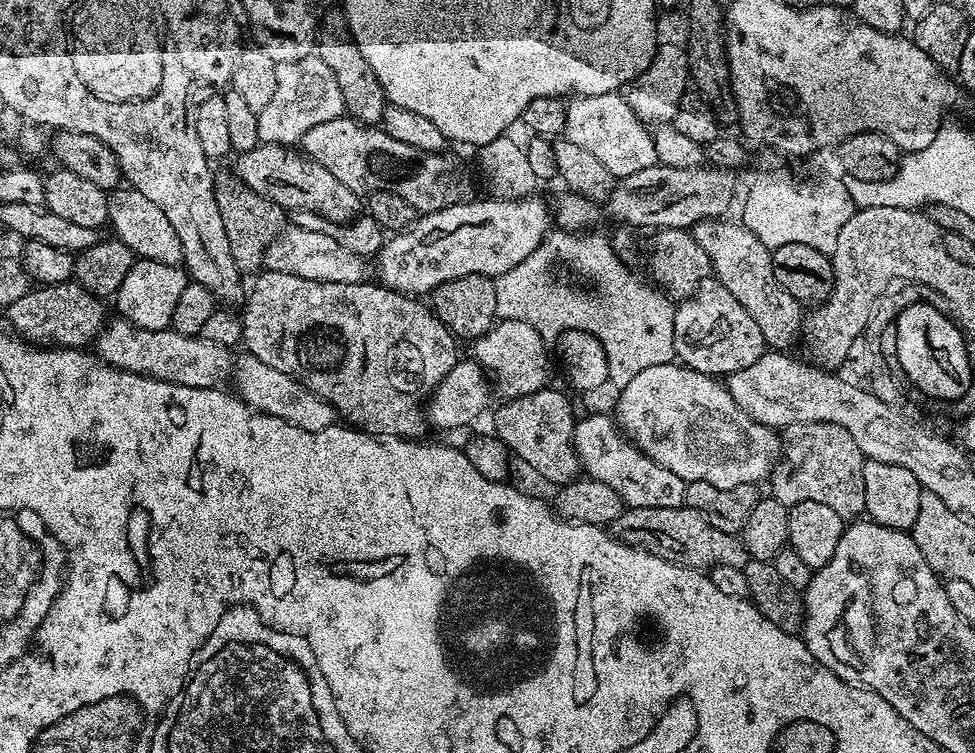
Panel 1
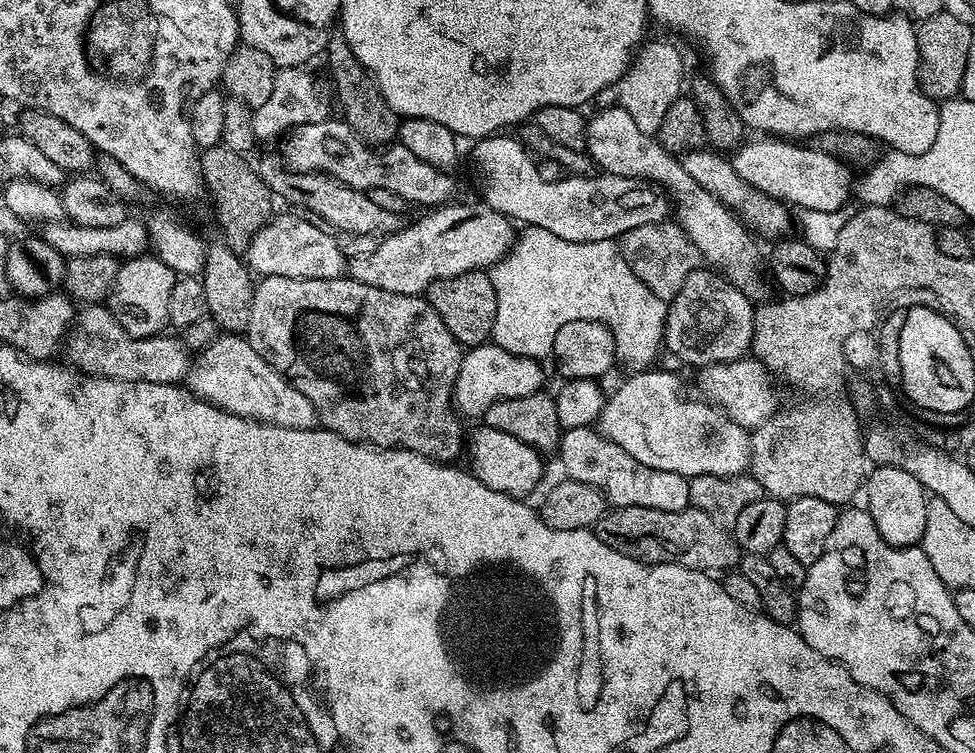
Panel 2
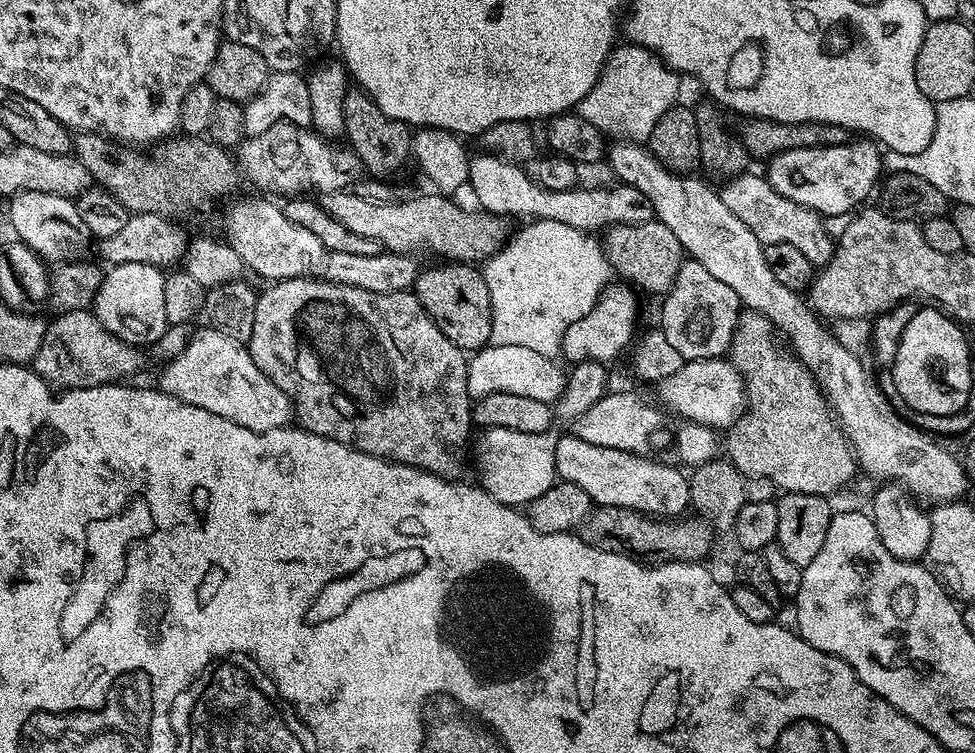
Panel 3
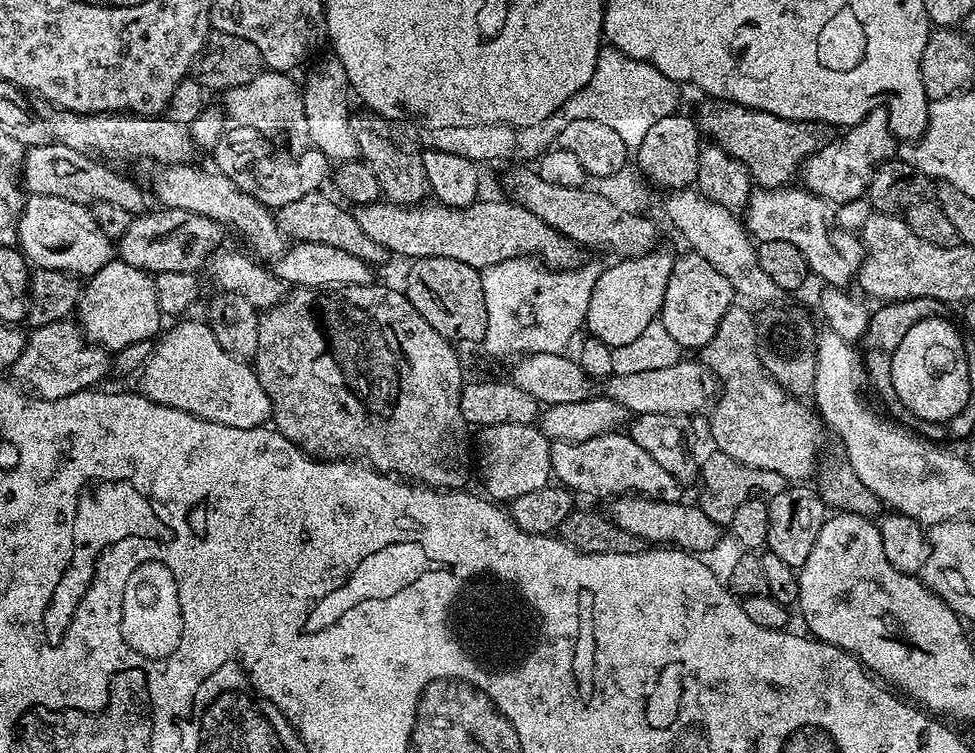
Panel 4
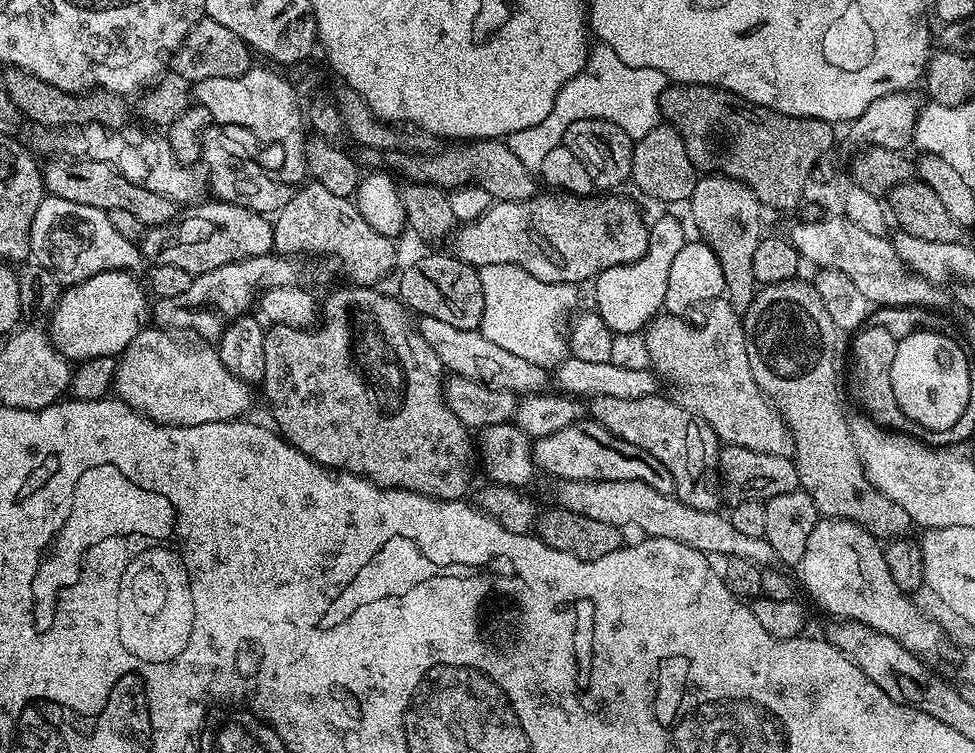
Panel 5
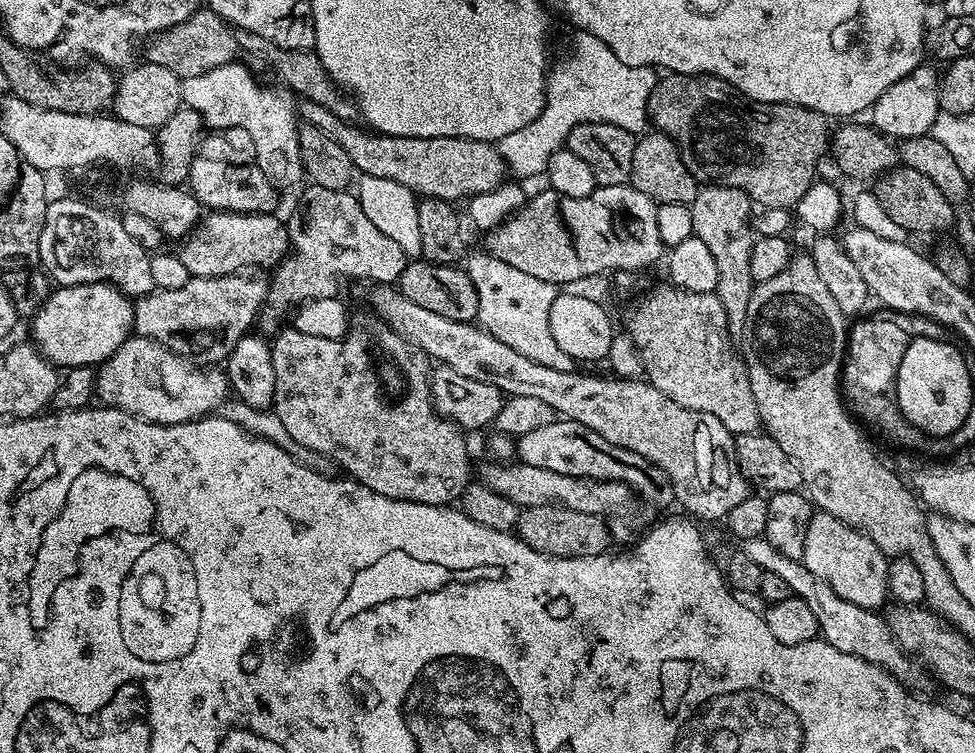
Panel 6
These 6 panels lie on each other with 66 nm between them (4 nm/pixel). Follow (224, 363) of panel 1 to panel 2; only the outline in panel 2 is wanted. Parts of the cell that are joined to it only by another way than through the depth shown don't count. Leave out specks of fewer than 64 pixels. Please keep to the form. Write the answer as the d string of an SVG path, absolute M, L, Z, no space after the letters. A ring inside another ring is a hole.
M86 304L77 311L67 341L67 363L86 376L101 376L122 382L154 382L179 385L187 377L190 352L182 340L161 334L159 336L131 336L122 330L104 304Z

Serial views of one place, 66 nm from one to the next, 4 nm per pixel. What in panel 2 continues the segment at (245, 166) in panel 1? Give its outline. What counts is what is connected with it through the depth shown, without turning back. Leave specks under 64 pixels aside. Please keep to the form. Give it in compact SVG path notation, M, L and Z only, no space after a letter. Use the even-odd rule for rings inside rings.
M264 156L260 160L260 168L258 164L258 175L273 197L280 199L281 196L286 203L296 207L293 209L303 210L305 213L313 212L308 214L337 233L344 232L343 234L348 236L376 236L397 232L402 227L401 217L397 213L382 210L382 206L377 206L368 193L346 186L334 177L327 176L325 172L289 172L277 157L275 160L272 156Z

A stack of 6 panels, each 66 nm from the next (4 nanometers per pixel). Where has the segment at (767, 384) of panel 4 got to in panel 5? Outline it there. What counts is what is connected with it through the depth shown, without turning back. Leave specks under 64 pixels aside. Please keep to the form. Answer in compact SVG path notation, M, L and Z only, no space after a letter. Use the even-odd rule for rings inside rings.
M727 299L712 301L707 309L708 321L701 328L691 328L687 319L677 318L671 314L660 314L647 325L643 338L650 358L651 371L657 377L673 380L681 388L679 403L691 410L703 423L714 430L716 439L725 445L742 446L751 452L763 452L770 456L791 457L794 452L792 434L787 424L780 419L779 412L765 396L763 390L754 382L747 357L746 334L741 313L736 312Z

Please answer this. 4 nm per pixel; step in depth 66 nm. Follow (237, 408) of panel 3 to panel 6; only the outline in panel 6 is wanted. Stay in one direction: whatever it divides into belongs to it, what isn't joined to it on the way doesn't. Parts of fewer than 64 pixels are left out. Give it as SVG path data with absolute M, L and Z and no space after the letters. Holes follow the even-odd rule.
M137 334L129 336L126 342L122 342L122 346L118 346L118 350L114 350L114 354L110 359L104 361L103 364L99 365L95 369L96 371L96 390L95 399L99 401L101 405L105 408L117 408L122 410L126 414L131 416L137 416L139 420L149 420L151 424L185 424L191 420L198 420L207 417L210 413L213 413L217 406L223 400L230 396L230 385L228 382L228 377L219 367L216 366L200 366L202 368L195 368L192 364L187 364L185 357L183 355L177 354L172 348L166 343L160 343L156 340L151 340L150 337L144 337Z

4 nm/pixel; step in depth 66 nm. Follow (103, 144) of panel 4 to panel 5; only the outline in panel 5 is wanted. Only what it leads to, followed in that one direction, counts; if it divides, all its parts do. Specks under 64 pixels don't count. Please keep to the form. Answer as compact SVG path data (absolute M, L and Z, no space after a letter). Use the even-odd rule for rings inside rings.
M8 68L5 73L2 87L14 94L21 117L28 119L29 116L38 124L56 128L54 130L64 130L69 126L81 124L106 124L110 128L119 129L120 123L128 116L123 102L120 101L123 99L117 93L92 90L87 94L73 94L49 84L41 84L38 78L34 78L29 72L24 72L20 68Z

